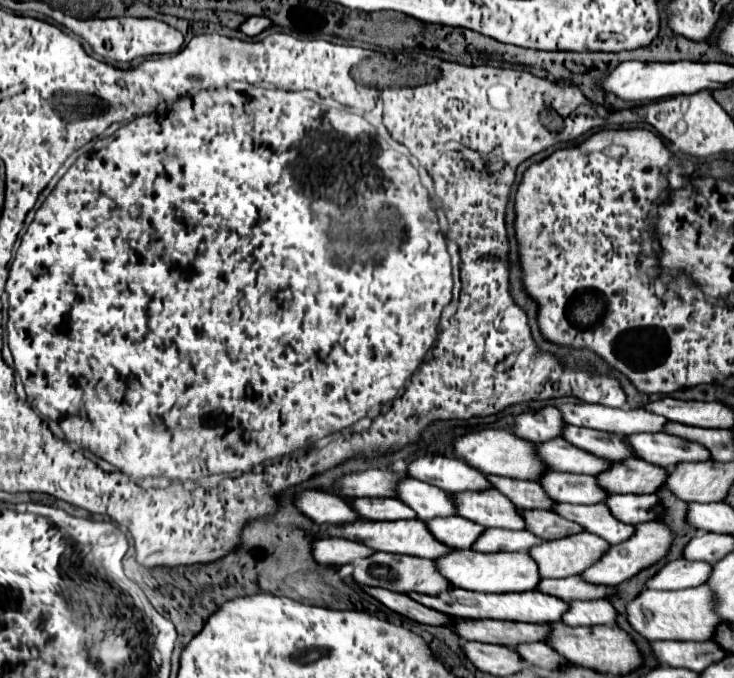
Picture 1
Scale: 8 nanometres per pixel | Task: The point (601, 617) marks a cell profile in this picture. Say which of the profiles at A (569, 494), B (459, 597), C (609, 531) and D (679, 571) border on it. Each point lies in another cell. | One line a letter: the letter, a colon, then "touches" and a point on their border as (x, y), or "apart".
A: apart
B: touches (565, 612)
C: apart
D: apart

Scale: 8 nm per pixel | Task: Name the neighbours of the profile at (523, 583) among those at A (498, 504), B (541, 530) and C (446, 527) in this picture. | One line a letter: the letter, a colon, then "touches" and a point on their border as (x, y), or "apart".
A: apart
B: apart
C: touches (463, 548)

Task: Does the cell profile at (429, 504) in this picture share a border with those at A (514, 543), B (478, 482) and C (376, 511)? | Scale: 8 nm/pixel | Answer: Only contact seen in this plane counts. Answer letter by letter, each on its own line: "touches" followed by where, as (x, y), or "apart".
A: apart
B: touches (431, 483)
C: touches (408, 505)

